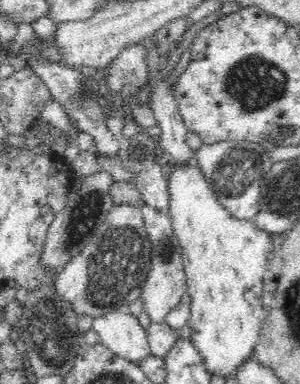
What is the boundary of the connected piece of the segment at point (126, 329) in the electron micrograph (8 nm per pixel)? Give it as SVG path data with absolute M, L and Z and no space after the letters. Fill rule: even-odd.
M125 309L118 311L108 310L106 315L99 316L93 320L93 329L98 333L100 343L121 359L140 366L144 360L152 358L152 349L150 349L146 329L139 324L137 317L131 315Z

